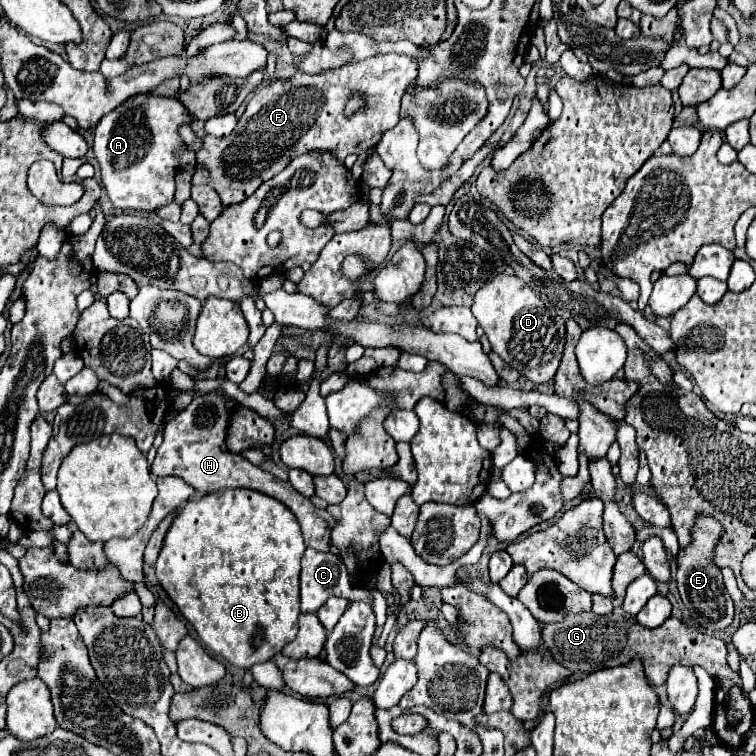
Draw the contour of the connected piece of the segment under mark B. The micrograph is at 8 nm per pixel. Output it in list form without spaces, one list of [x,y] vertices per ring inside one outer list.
[[[224,490],[186,502],[166,534],[156,560],[156,576],[180,614],[194,626],[206,648],[228,660],[232,666],[248,670],[254,664],[270,660],[298,634],[298,584],[304,550],[300,524],[282,502],[254,490]]]

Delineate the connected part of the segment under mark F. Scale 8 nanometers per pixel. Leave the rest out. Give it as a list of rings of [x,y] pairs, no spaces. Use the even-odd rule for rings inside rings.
[[[380,54],[366,58],[362,62],[354,62],[350,66],[332,70],[328,74],[302,74],[296,72],[290,78],[278,78],[270,84],[262,86],[254,92],[252,100],[248,102],[246,112],[238,120],[238,126],[234,134],[228,138],[204,138],[204,148],[198,152],[198,168],[192,178],[192,184],[210,184],[222,198],[226,206],[240,204],[248,196],[252,196],[262,182],[276,176],[288,162],[300,154],[312,152],[312,150],[328,150],[338,160],[344,160],[348,154],[362,154],[368,148],[374,148],[376,142],[380,142],[382,134],[398,124],[398,102],[402,98],[402,90],[410,82],[414,82],[418,76],[418,58],[406,56],[406,54]],[[354,90],[364,90],[368,94],[366,110],[362,114],[354,114],[354,118],[346,118],[342,114],[342,106],[346,106],[346,98]]]

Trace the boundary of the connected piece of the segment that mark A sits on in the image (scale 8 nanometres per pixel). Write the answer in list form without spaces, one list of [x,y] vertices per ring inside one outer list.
[[[136,94],[102,116],[94,130],[94,156],[102,168],[102,182],[115,208],[155,207],[174,200],[174,176],[180,170],[176,150],[184,146],[178,134],[182,124],[192,124],[190,110],[176,98]]]

